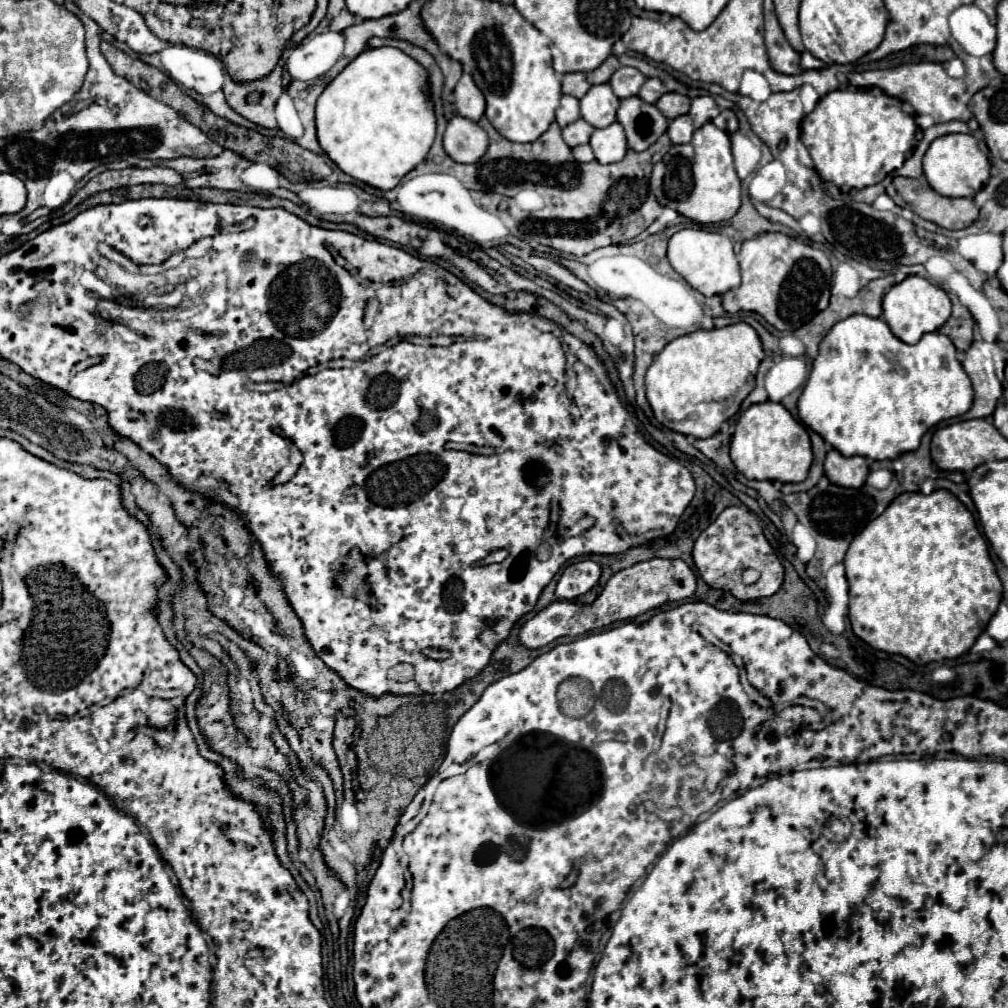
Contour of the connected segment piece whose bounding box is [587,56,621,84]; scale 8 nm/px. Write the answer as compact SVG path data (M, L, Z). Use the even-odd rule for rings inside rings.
M609 56L597 70L593 70L593 72L589 72L587 74L587 80L589 80L589 84L605 84L605 82L609 82L609 78L611 78L611 74L619 68L621 64L619 64L619 60L615 58L615 56Z

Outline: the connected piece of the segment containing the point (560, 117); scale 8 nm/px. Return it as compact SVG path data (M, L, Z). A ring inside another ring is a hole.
M561 96L561 106L557 108L557 122L561 128L579 118L579 100L575 96Z

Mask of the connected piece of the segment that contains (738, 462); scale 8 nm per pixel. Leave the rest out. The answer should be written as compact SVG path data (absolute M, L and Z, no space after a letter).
M763 402L749 406L737 420L737 430L731 438L731 460L735 468L749 480L779 480L779 482L803 482L811 466L811 440L807 428L797 422L789 410L779 402Z

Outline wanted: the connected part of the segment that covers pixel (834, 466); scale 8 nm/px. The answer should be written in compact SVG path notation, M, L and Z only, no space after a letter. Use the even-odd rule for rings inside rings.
M831 450L825 458L825 476L843 488L859 488L869 476L869 460L861 456L845 458L837 450Z

